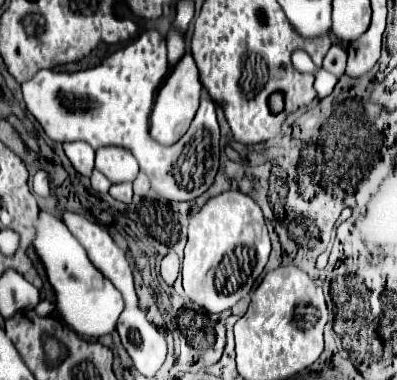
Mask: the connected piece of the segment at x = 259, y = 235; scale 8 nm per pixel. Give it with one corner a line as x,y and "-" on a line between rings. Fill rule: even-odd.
227,190
227,192
211,198
189,220
189,240
187,240
185,258
183,258
183,288
185,288
187,296
193,302
197,302
199,306
203,306
207,312
223,312
251,292
251,288
257,284
259,274
263,272
263,266
268,262
270,252
270,237
265,228
263,212
257,206
257,202
239,190
-
239,246
253,250
251,252
253,256
249,258
249,264
253,268
245,270
243,282
237,282
237,288
233,288
235,284
231,282
229,294
223,294
215,286
215,272
217,272
219,264
223,262
223,258

